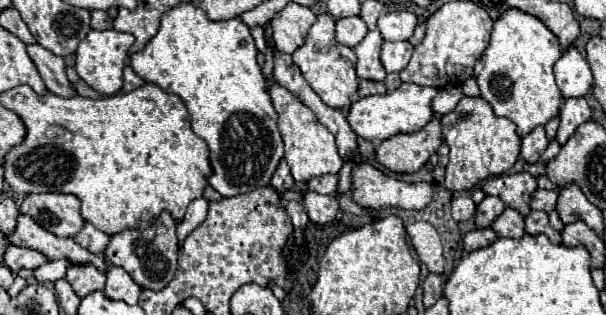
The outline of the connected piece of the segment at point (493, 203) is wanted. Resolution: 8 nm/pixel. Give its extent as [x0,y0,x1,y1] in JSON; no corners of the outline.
[475,196,505,228]

